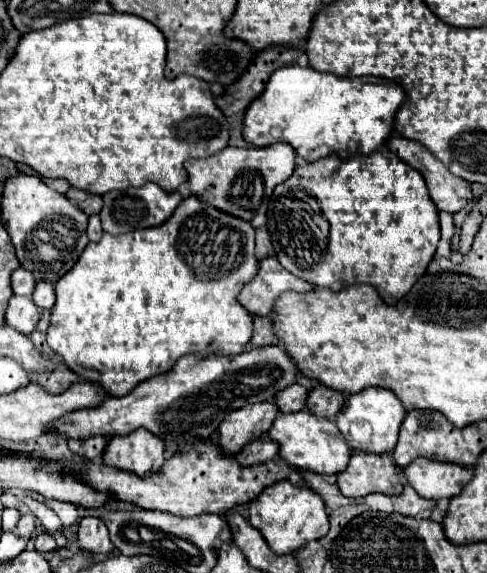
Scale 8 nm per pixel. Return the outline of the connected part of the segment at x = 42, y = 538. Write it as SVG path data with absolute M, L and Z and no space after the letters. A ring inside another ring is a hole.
M40 533L36 537L36 543L34 545L36 545L36 551L40 551L40 553L48 553L48 551L54 551L56 549L56 541L48 533Z

